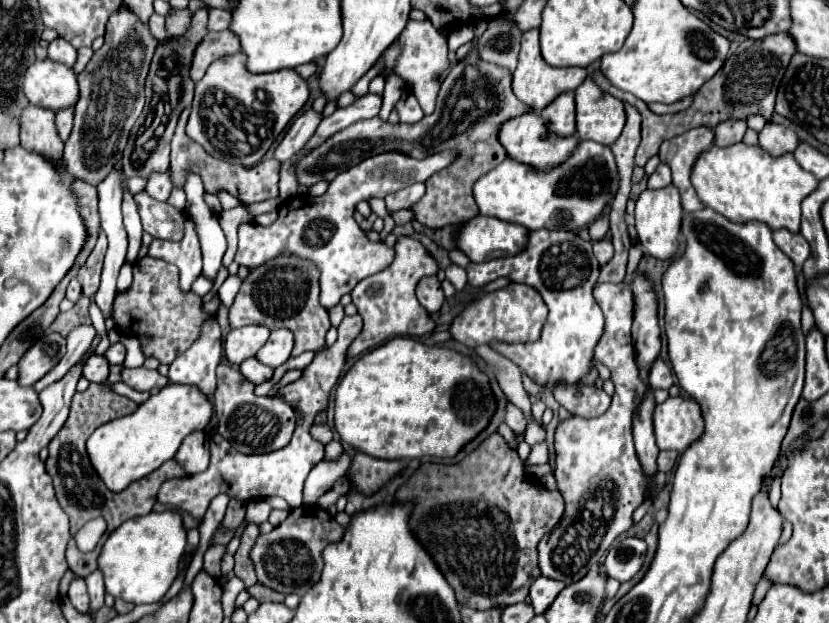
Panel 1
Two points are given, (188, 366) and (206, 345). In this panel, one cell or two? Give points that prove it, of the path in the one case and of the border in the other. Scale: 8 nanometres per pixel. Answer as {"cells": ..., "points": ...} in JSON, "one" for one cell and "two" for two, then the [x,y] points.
{"cells":"one","points":[[194,355]]}

